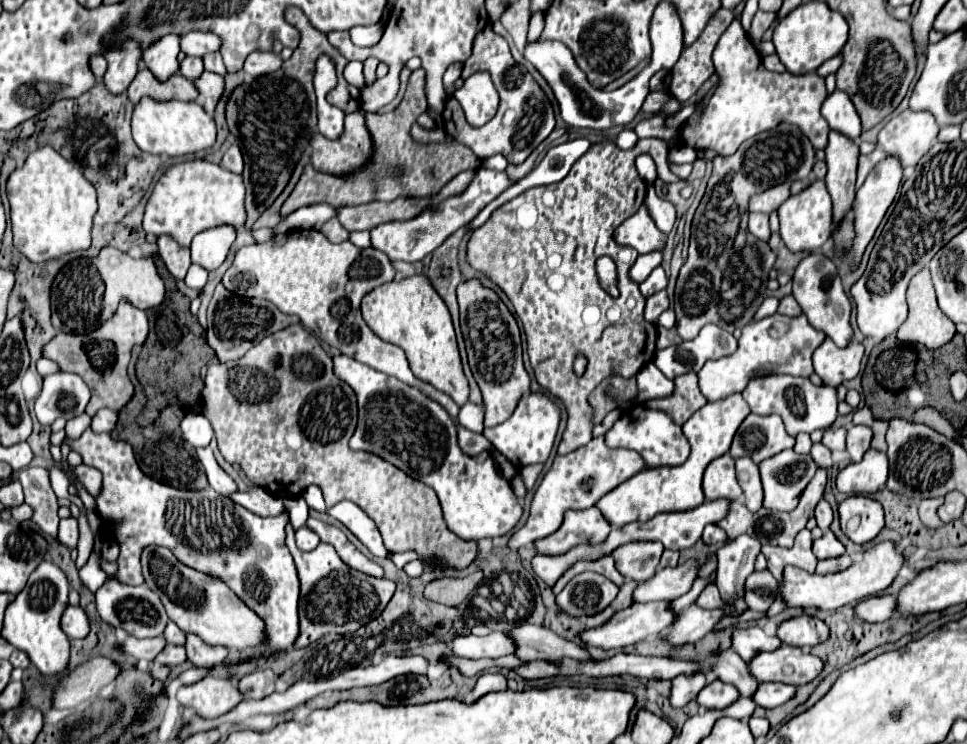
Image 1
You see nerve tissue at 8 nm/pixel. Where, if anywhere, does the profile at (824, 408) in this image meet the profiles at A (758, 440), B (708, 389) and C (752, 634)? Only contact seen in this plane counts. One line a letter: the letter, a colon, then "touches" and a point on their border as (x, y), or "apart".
A: touches (779, 417)
B: touches (773, 374)
C: apart

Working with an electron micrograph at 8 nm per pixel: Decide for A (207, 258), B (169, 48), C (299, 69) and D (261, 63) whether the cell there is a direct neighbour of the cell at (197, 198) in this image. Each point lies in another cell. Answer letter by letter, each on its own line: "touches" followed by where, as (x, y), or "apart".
A: touches (212, 227)
B: apart
C: touches (244, 200)
D: apart

